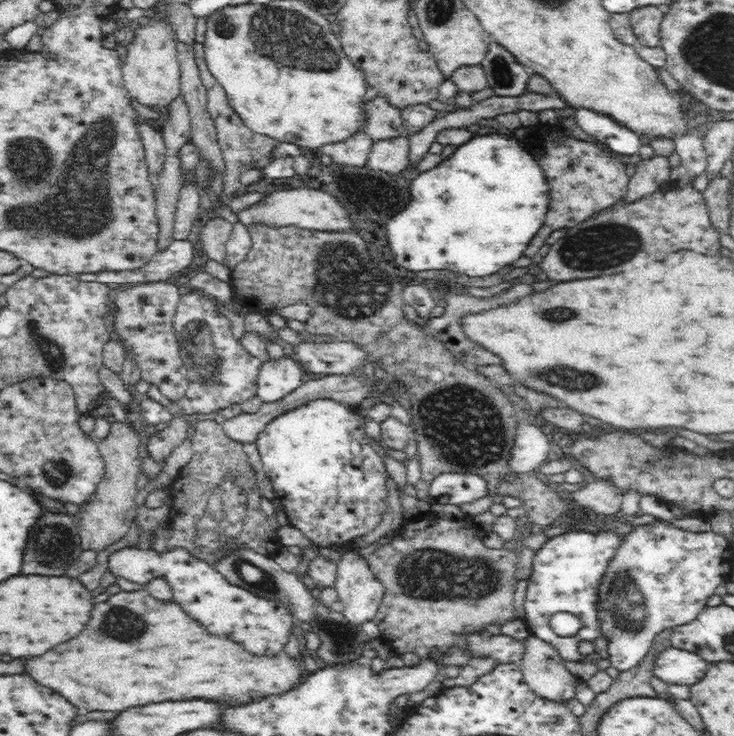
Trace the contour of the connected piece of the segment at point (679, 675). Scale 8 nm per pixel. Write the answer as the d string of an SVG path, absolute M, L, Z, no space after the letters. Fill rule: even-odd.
M670 647L657 656L653 673L667 684L692 686L706 676L710 663L696 653Z

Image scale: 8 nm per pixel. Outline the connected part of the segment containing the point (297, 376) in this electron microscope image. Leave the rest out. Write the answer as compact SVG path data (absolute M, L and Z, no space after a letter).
M290 356L268 360L259 369L257 396L263 403L280 402L302 386L302 368Z

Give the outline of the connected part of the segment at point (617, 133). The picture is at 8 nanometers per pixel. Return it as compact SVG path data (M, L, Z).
M576 108L574 117L588 136L606 144L611 152L626 156L639 154L642 146L640 135L616 122L611 116L589 108Z

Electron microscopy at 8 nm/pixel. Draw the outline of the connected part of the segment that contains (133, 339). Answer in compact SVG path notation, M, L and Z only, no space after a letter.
M165 281L136 283L136 286L114 294L114 330L122 340L122 349L134 356L142 373L141 379L153 389L161 389L172 400L181 399L190 382L174 325L181 296L180 287L175 282Z

